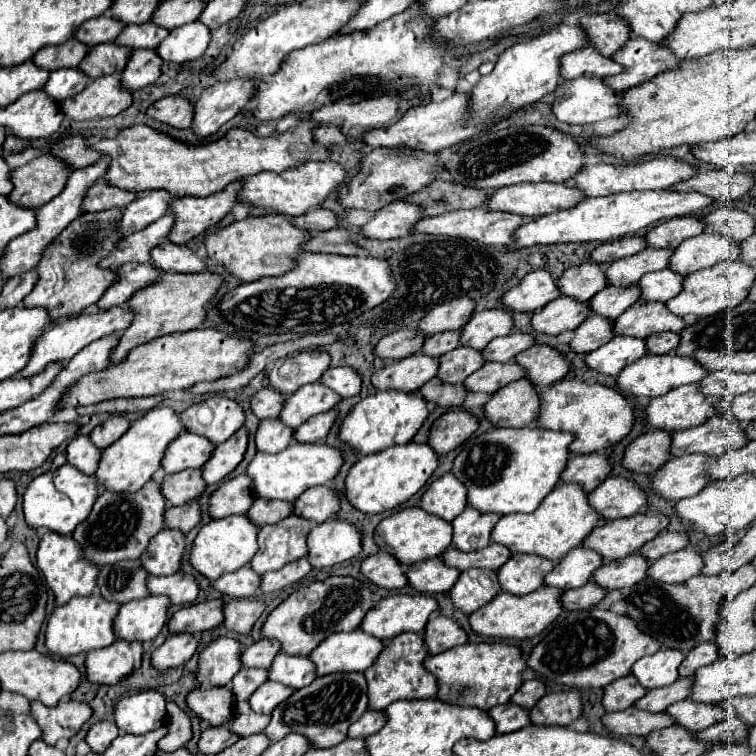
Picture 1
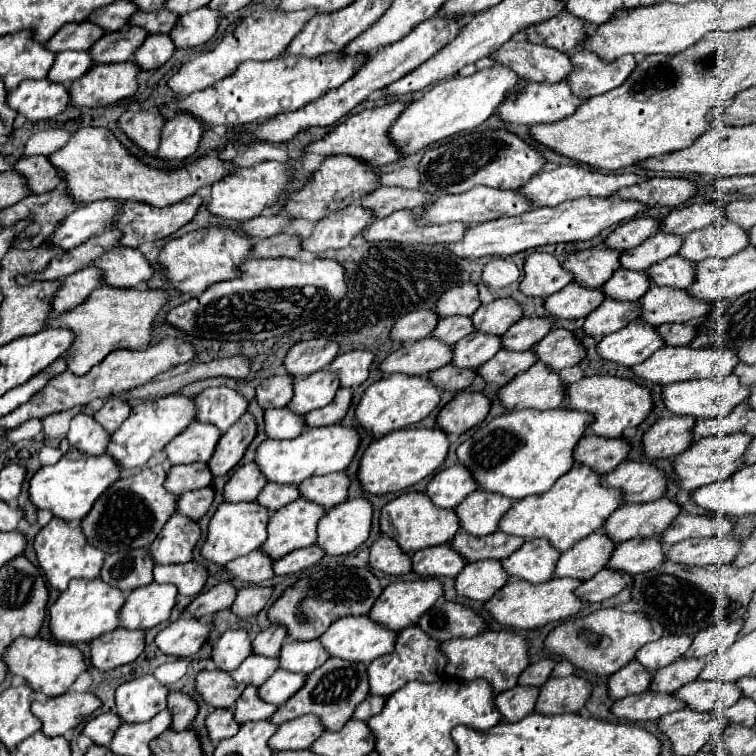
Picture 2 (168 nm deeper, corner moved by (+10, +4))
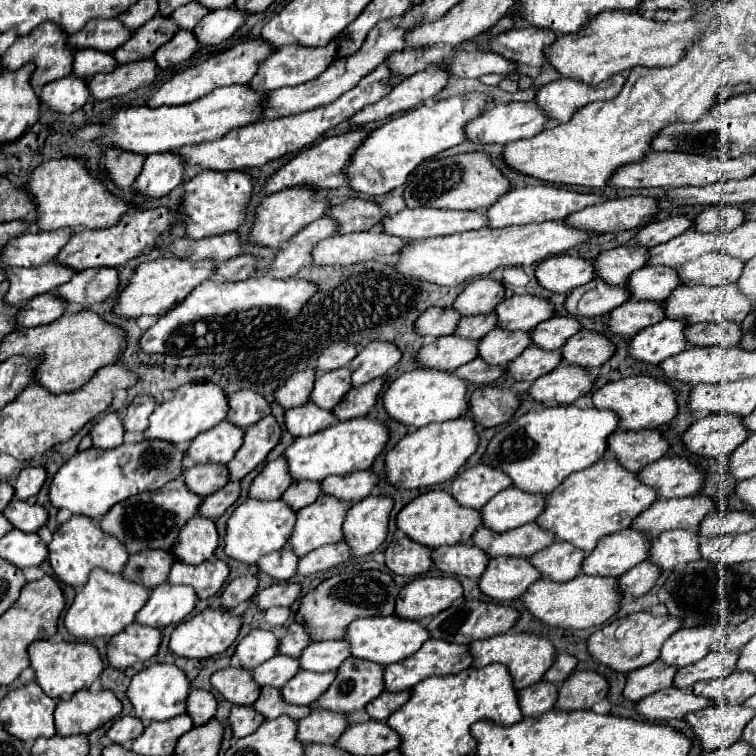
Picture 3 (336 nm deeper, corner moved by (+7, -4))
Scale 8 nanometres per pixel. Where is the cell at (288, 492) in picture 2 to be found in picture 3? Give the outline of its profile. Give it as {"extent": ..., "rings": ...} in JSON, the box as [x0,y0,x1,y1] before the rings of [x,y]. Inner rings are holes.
{"extent":[281,482,321,512],"rings":[[[295,482],[295,484],[291,484],[291,486],[283,492],[281,500],[283,500],[293,512],[297,512],[297,510],[313,504],[319,496],[321,496],[321,490],[319,490],[319,484],[317,484],[317,482],[299,482],[299,484]]]}

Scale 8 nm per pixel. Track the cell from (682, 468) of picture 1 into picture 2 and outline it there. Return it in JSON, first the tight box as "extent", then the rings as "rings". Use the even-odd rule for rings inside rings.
{"extent":[676,434,752,490],"rings":[[[728,434],[728,436],[708,436],[694,442],[686,452],[682,452],[676,458],[676,474],[680,480],[680,488],[684,490],[696,490],[700,486],[706,486],[710,482],[716,482],[718,478],[730,478],[738,468],[744,466],[744,450],[748,450],[748,442],[752,442],[752,436],[748,434]]]}

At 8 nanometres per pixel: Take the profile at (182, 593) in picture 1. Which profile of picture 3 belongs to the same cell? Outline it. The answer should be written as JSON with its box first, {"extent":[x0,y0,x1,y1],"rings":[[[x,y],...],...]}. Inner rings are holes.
{"extent":[167,558,229,600],"rings":[[[211,558],[199,566],[187,566],[183,562],[175,562],[167,576],[169,584],[191,586],[199,600],[205,600],[219,592],[225,578],[229,576],[229,568],[225,562]]]}

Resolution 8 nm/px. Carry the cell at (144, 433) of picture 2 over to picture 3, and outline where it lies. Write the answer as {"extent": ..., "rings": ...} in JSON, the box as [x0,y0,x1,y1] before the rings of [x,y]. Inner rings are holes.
{"extent":[143,382,227,444],"rings":[[[211,382],[185,384],[179,390],[175,390],[171,400],[161,402],[155,408],[155,412],[149,416],[149,428],[143,432],[143,440],[165,440],[171,444],[181,444],[193,440],[197,434],[225,420],[225,414],[227,414],[227,396],[219,386]]]}

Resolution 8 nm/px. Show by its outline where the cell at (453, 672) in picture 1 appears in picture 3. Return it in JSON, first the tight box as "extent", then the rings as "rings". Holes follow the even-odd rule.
{"extent":[469,632,555,690],"rings":[[[505,632],[501,636],[493,636],[493,638],[487,638],[487,640],[471,642],[469,654],[473,658],[471,668],[485,668],[489,664],[507,666],[507,670],[513,678],[513,686],[517,690],[523,690],[523,688],[539,682],[543,678],[543,674],[549,670],[551,662],[555,660],[555,648],[547,638],[533,636],[533,634],[511,634],[511,632]]]}

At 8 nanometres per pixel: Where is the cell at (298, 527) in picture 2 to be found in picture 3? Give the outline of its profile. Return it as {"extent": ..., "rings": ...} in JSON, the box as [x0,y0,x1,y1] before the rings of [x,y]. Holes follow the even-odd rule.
{"extent":[287,496,349,556],"rings":[[[323,496],[301,508],[297,512],[295,528],[287,540],[289,550],[295,550],[297,556],[305,556],[319,546],[337,544],[343,536],[341,524],[347,510],[349,506],[345,502]]]}

